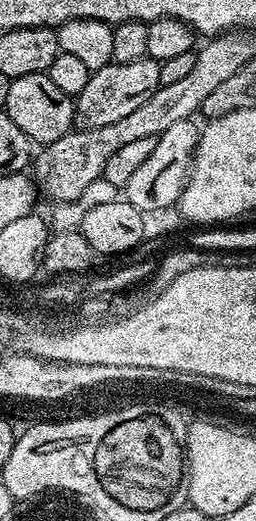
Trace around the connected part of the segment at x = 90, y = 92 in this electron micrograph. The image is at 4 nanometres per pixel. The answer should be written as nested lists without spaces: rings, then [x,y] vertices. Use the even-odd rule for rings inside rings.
[[[148,56],[130,62],[110,62],[108,66],[90,73],[83,92],[75,96],[75,118],[82,127],[94,130],[103,128],[103,124],[115,124],[123,116],[135,112],[143,100],[150,98],[158,86],[161,63]]]

